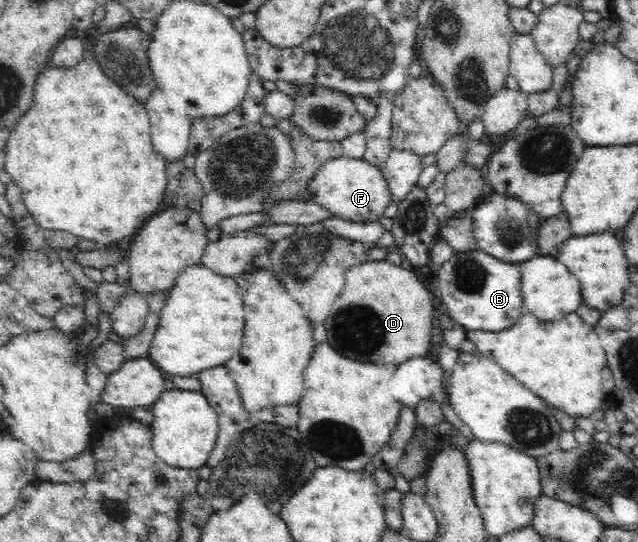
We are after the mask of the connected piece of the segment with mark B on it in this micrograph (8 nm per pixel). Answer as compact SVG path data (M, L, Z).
M480 247L468 252L456 252L444 261L431 276L441 303L447 307L449 317L469 332L498 332L514 325L524 313L522 275L518 265L488 256Z

